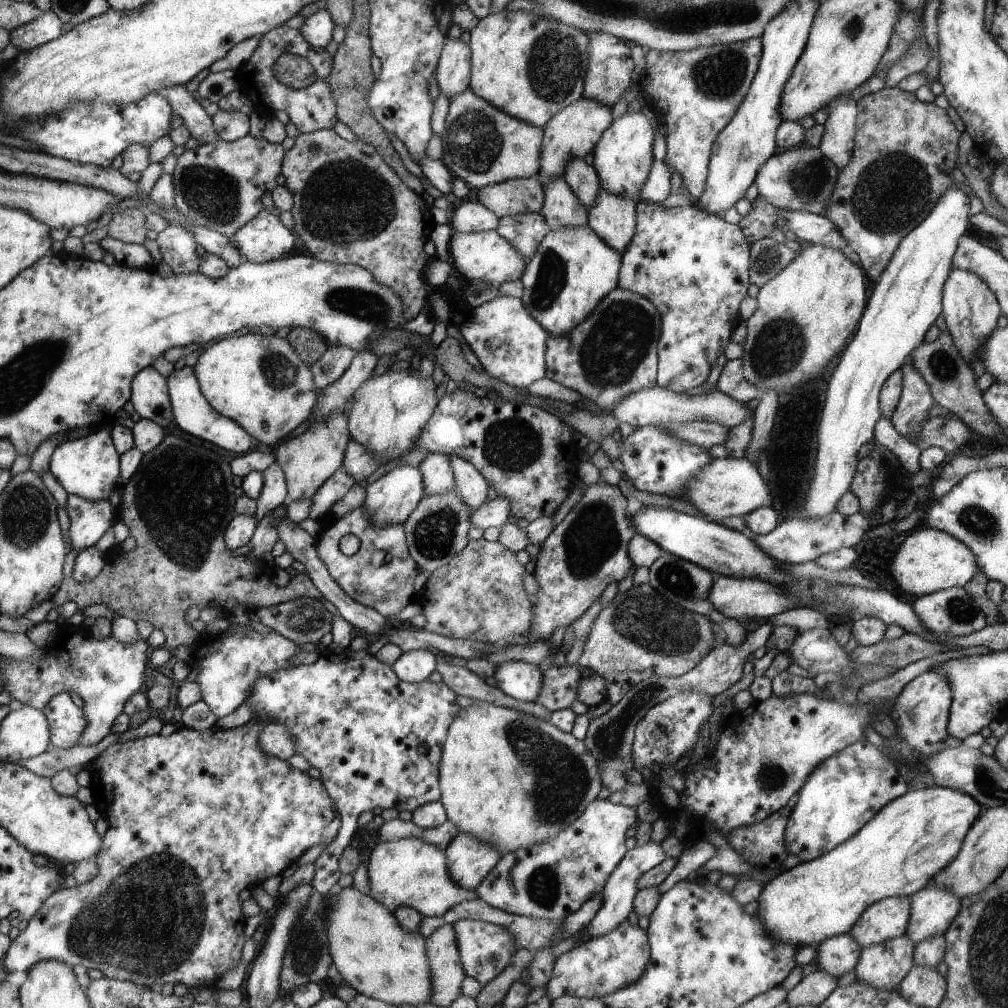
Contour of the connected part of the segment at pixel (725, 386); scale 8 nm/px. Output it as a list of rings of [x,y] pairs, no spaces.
[[[742,358],[728,359],[724,368],[722,368],[715,388],[737,401],[743,402],[750,401],[753,398],[760,398],[762,395],[760,390],[745,379]]]

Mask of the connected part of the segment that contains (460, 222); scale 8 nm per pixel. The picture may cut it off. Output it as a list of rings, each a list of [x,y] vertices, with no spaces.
[[[474,197],[456,202],[451,225],[453,232],[471,233],[494,231],[499,218],[494,211],[478,202]]]

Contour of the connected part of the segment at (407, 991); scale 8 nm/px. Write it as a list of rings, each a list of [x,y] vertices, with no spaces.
[[[355,886],[344,887],[329,902],[330,920],[327,922],[327,935],[336,968],[343,976],[343,982],[365,994],[391,1005],[410,1005],[429,1002],[434,995],[432,969],[426,947],[426,938],[420,933],[411,933],[402,927],[399,919],[386,905],[380,904],[370,895],[362,893]]]

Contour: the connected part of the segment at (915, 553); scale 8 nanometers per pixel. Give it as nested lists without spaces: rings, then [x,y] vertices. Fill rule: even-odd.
[[[922,525],[910,531],[890,561],[895,584],[918,597],[950,587],[963,587],[979,570],[978,558],[967,544],[950,533]]]

